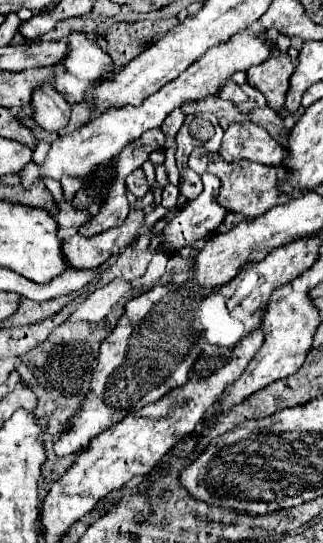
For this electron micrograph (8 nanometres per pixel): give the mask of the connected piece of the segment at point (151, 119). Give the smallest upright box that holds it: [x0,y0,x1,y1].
[20,27,270,187]

